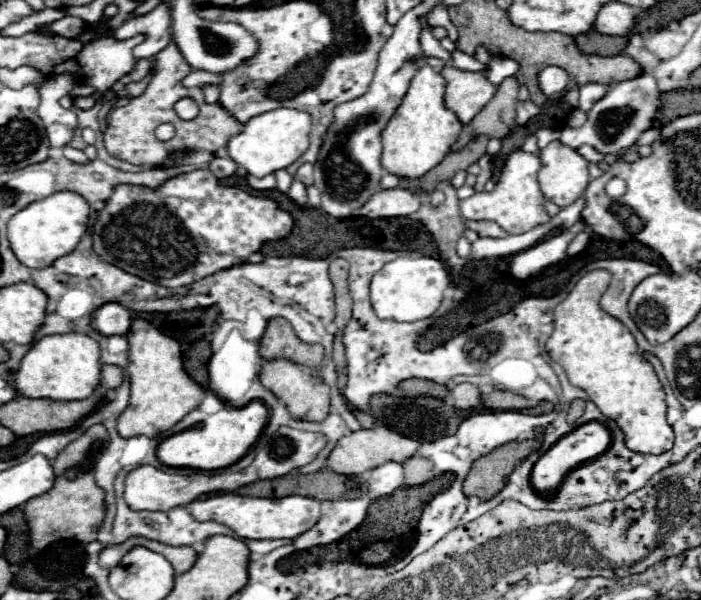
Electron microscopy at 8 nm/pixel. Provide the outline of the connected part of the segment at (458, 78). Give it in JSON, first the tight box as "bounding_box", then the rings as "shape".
{"bounding_box":[442,64,496,124],"shape":[[[446,64],[442,76],[446,80],[446,108],[450,108],[462,124],[468,124],[496,92],[496,86],[480,72],[466,72]]]}

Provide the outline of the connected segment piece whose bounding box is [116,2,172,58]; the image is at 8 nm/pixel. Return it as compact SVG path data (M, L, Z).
M160 2L152 12L130 18L124 26L118 28L116 38L132 38L136 34L146 34L146 42L134 48L136 58L154 58L160 50L164 50L172 40L170 28L170 4Z

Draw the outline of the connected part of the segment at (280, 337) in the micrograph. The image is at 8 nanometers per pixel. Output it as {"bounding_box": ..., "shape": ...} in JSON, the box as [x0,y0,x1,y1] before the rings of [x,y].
{"bounding_box":[260,318,324,370],"shape":[[[272,318],[260,340],[260,356],[266,360],[284,358],[314,370],[324,358],[324,348],[302,342],[286,318]]]}

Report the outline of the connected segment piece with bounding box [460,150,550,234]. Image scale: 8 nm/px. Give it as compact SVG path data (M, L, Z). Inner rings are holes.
M522 150L512 152L506 160L506 166L498 178L494 192L480 192L466 200L460 200L460 216L464 220L492 220L500 224L508 234L522 234L538 224L546 224L550 216L542 208L544 194L538 186L538 170L540 158L536 154L528 154Z

